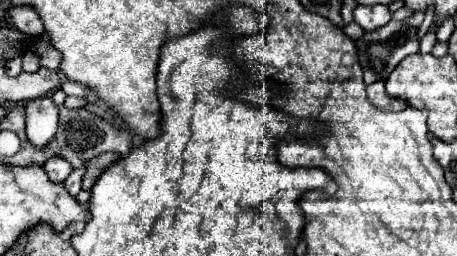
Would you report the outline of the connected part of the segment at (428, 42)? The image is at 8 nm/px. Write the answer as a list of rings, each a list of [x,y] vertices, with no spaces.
[[[432,23],[429,31],[423,38],[420,39],[420,52],[422,54],[431,53],[433,47],[437,42],[436,31],[437,31],[436,25]]]

